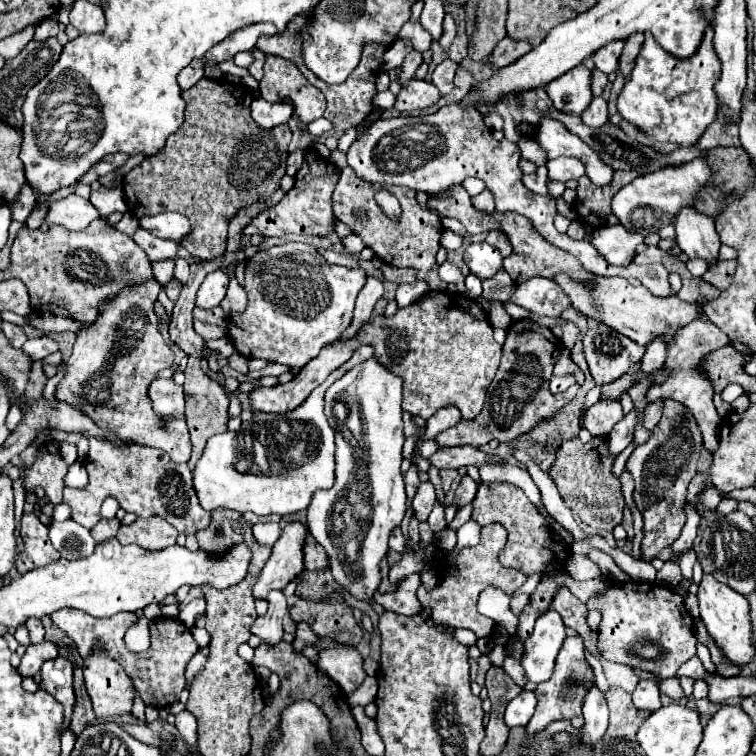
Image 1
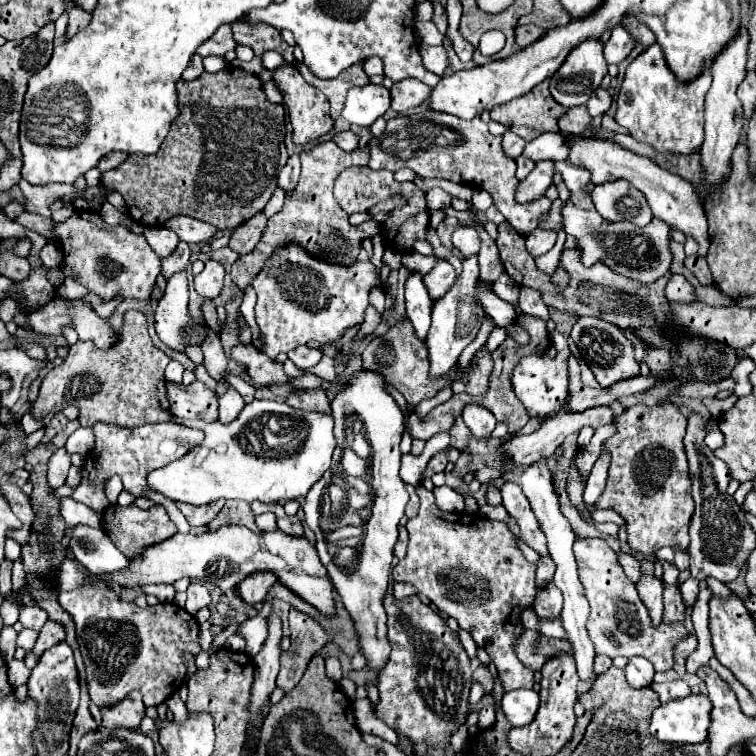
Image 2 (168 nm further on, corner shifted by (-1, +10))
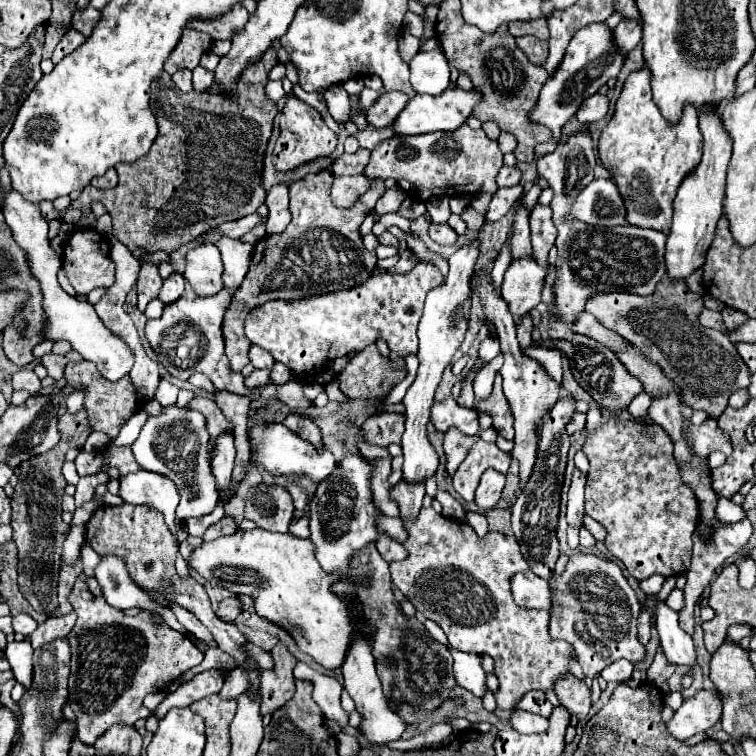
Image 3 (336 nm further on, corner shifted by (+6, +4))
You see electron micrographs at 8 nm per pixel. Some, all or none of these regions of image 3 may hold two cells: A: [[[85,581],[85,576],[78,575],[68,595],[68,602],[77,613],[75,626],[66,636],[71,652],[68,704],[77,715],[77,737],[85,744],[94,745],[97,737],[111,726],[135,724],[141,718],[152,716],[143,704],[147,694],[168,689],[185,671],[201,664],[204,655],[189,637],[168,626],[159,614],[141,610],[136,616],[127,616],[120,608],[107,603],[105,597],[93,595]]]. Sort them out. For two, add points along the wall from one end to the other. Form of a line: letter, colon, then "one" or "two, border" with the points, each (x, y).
A: one

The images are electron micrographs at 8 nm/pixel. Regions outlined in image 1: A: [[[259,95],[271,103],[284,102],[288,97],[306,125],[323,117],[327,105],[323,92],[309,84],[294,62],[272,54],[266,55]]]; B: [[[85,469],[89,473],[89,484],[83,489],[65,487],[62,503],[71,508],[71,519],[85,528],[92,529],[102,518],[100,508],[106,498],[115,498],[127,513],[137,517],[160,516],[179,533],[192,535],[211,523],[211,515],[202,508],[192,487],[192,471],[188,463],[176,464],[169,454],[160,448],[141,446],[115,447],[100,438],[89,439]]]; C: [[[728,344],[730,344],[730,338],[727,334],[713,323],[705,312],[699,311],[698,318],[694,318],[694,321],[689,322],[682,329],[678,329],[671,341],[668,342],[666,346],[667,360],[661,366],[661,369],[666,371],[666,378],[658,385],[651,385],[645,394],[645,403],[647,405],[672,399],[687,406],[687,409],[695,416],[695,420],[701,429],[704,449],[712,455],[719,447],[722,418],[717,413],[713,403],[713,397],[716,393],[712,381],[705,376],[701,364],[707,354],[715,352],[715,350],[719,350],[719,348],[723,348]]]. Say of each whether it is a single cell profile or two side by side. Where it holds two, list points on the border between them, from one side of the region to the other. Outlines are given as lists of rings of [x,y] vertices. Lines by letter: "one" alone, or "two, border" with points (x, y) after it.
A: one
B: one
C: one

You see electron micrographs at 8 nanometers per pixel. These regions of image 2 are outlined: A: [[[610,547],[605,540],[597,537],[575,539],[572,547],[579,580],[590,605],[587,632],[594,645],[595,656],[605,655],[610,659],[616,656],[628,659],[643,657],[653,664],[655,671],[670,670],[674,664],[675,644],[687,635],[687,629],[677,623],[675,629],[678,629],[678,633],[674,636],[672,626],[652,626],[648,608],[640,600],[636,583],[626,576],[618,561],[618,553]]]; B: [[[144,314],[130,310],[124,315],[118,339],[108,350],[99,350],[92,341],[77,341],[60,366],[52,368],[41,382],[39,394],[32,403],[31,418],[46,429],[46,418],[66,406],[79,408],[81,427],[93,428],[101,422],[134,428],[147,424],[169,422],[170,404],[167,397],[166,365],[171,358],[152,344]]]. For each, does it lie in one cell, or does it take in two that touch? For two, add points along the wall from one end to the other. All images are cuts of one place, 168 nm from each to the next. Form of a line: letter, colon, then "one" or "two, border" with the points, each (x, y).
A: one
B: one

